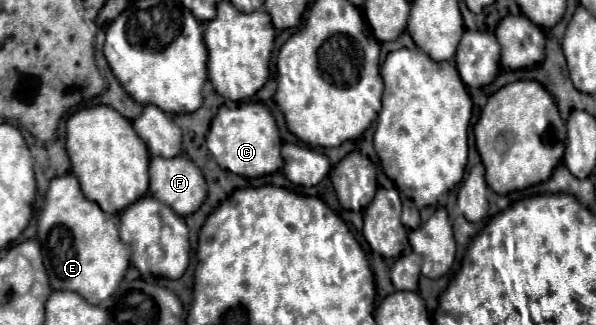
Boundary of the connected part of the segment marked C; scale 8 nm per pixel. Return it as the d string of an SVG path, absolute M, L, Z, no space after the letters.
M246 102L236 108L220 106L218 114L212 120L210 132L206 136L208 150L214 154L220 168L246 178L258 178L282 170L280 158L280 134L274 116L262 102Z

